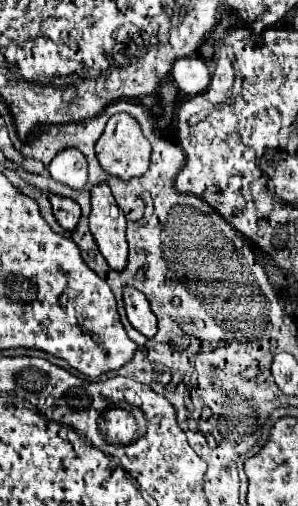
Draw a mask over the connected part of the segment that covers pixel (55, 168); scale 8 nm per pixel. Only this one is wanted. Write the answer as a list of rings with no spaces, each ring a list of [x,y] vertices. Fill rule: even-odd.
[[[78,149],[60,151],[48,165],[48,171],[56,181],[72,189],[84,189],[86,185],[86,157]]]

